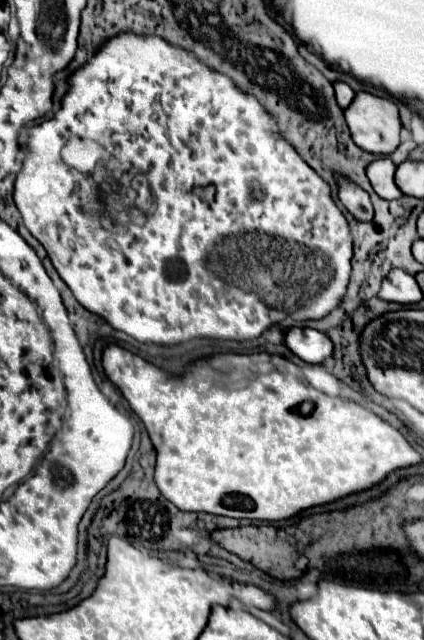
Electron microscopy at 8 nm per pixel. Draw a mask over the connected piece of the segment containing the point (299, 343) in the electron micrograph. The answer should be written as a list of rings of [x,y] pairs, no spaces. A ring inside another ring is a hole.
[[[289,328],[283,334],[283,342],[293,354],[309,364],[321,364],[333,354],[331,340],[323,332],[311,328]]]

